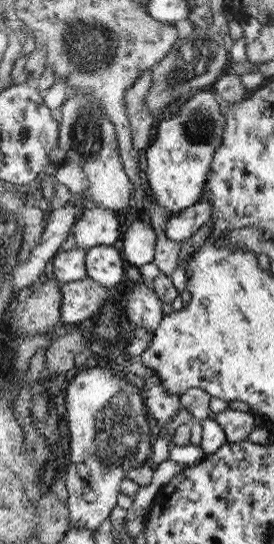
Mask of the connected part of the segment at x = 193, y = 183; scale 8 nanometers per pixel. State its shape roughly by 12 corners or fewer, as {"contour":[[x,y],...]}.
{"contour":[[213,88],[160,123],[147,149],[156,204],[198,205],[224,144]]}

